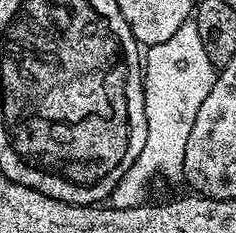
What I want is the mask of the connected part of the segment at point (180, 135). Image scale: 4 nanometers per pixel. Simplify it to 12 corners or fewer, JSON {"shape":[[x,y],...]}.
{"shape":[[194,21],[145,48],[144,149],[108,200],[182,175],[216,68]]}

